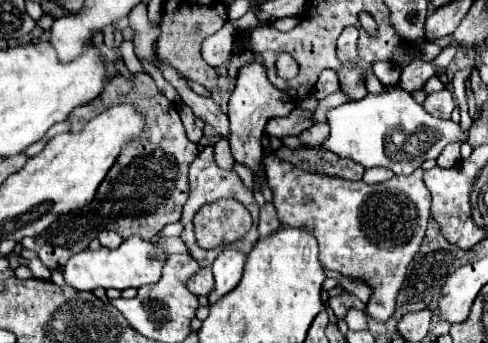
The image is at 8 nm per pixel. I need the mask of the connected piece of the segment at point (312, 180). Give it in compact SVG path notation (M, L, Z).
M274 153L264 159L264 165L278 219L286 225L306 225L314 233L326 269L364 279L374 289L366 305L368 315L378 323L386 323L394 315L396 295L430 219L430 191L422 181L422 169L410 177L392 177L378 185L366 185L364 181L328 179L302 171L280 161Z

